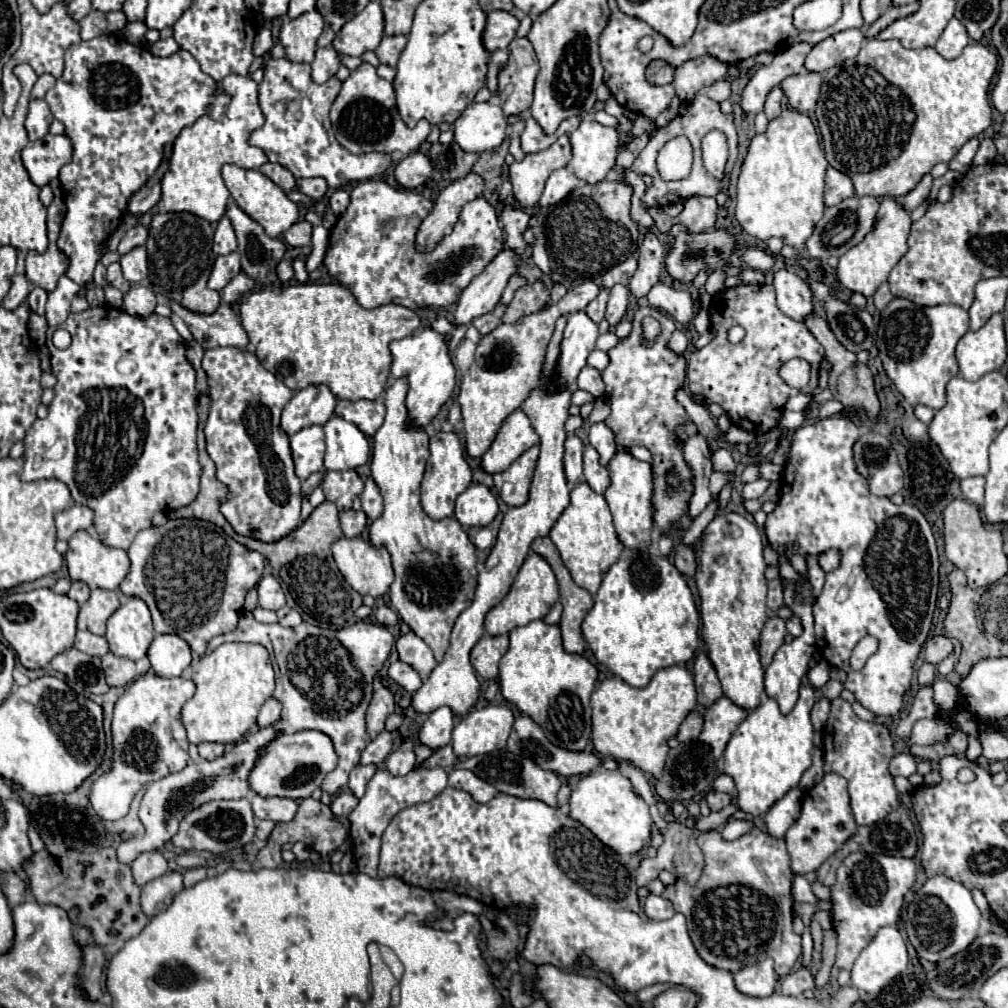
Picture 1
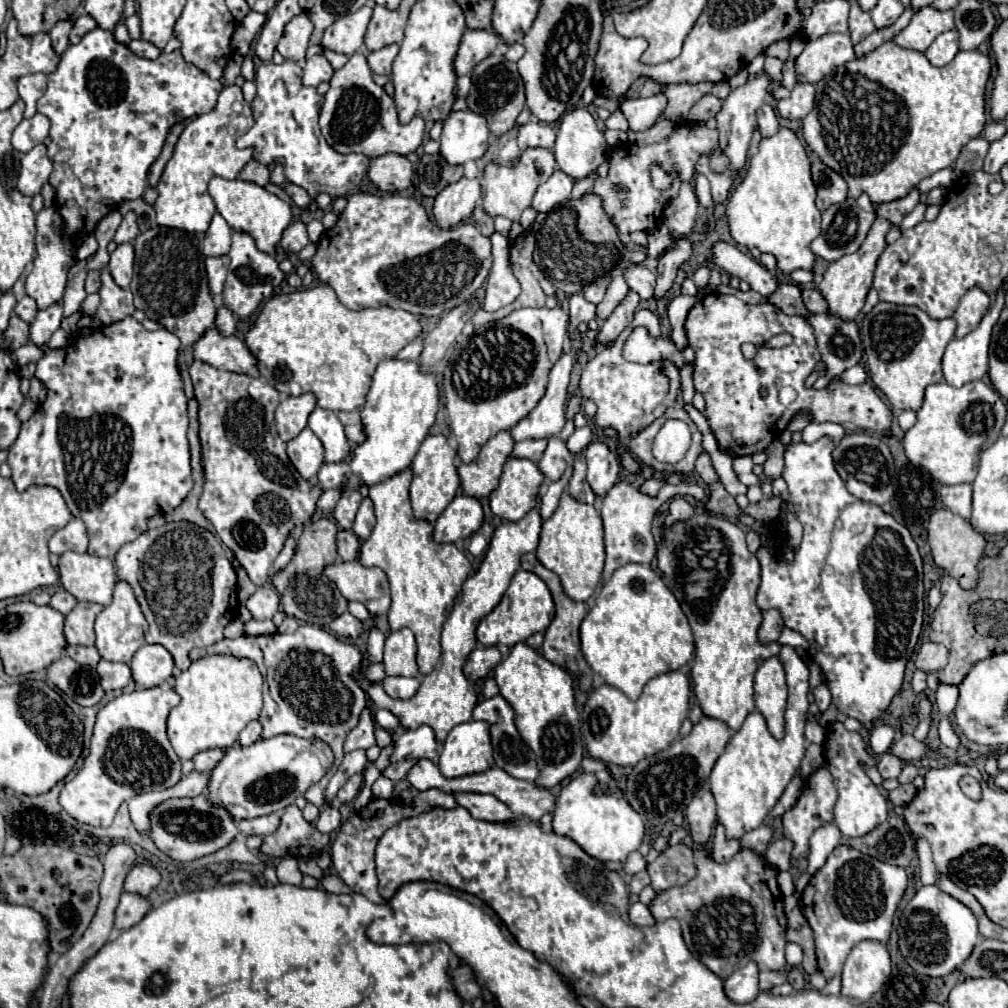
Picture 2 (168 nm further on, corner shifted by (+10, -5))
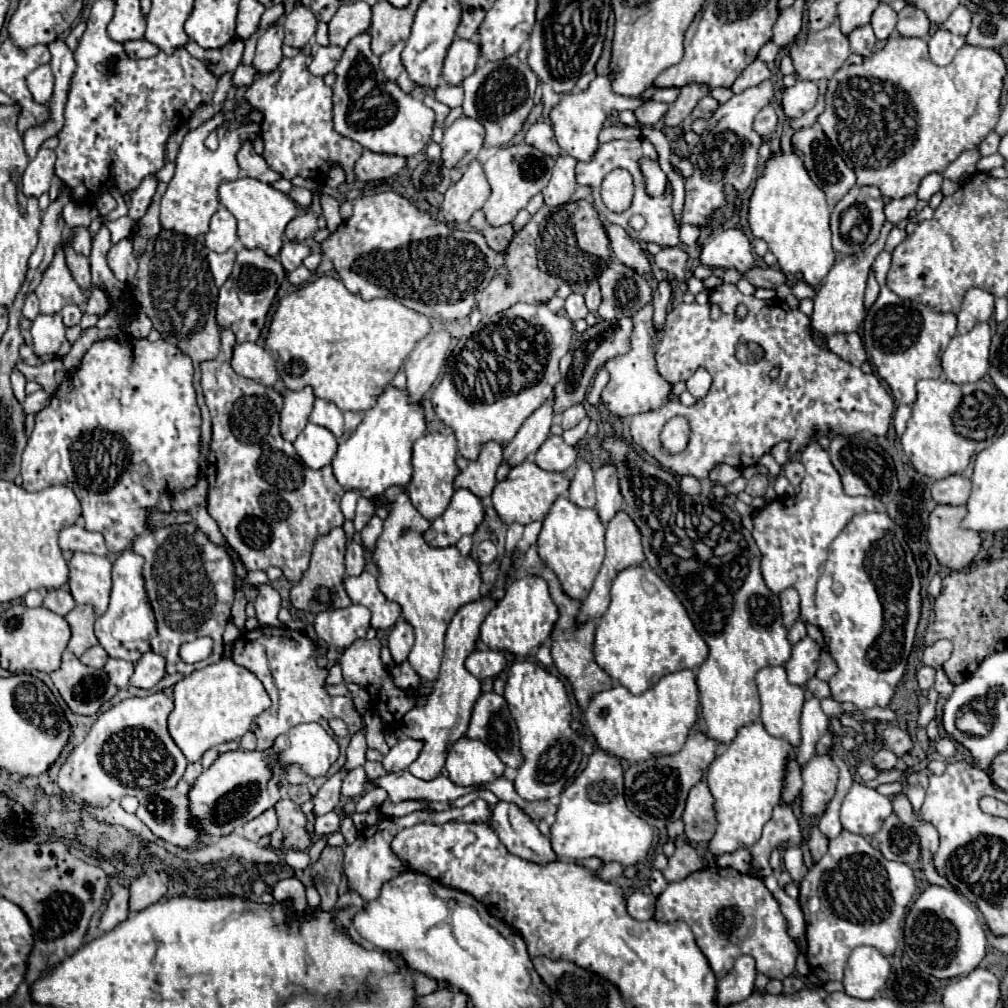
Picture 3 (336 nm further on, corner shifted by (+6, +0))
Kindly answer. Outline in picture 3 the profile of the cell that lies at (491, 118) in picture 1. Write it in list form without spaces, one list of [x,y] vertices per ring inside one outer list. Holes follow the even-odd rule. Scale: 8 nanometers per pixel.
[[[460,117],[456,119],[446,131],[440,143],[442,147],[442,161],[448,169],[464,169],[472,159],[476,159],[478,151],[482,149],[484,141],[484,127],[476,123],[476,119]]]

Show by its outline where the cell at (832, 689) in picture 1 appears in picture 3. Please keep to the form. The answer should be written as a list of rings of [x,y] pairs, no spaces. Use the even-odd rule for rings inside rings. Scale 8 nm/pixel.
[[[812,677],[808,683],[806,683],[806,689],[814,693],[814,697],[818,699],[824,699],[824,697],[830,697],[830,687],[826,681],[820,681],[816,677]]]

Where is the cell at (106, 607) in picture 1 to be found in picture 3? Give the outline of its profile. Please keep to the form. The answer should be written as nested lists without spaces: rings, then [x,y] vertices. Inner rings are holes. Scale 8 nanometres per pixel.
[[[76,605],[68,615],[66,621],[72,629],[72,637],[68,643],[68,649],[76,655],[82,657],[82,653],[94,645],[98,645],[98,639],[94,635],[94,609],[88,605]]]

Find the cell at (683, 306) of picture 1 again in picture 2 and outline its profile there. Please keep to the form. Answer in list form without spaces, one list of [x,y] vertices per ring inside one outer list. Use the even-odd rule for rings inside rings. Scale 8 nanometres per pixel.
[[[630,264],[624,272],[624,278],[632,290],[640,294],[642,300],[652,300],[656,290],[656,276],[642,264]]]

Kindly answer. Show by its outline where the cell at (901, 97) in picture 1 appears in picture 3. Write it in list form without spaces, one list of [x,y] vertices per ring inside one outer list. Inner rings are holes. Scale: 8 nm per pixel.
[[[892,35],[886,45],[872,53],[864,63],[860,65],[848,65],[842,67],[840,71],[836,71],[836,75],[828,81],[828,91],[826,91],[826,109],[824,113],[818,117],[818,123],[824,127],[824,133],[828,135],[828,139],[832,141],[832,145],[836,147],[836,151],[840,151],[840,157],[854,169],[856,177],[858,177],[858,185],[876,185],[880,187],[882,195],[888,199],[902,199],[908,197],[912,193],[916,193],[918,183],[928,175],[928,173],[942,173],[952,161],[956,161],[960,157],[960,153],[970,151],[974,147],[978,147],[982,143],[982,139],[994,131],[998,117],[1000,117],[1000,97],[1002,97],[1002,87],[1004,87],[1004,75],[1006,75],[1006,63],[1000,57],[1000,53],[996,53],[994,49],[984,49],[984,47],[972,47],[972,45],[964,45],[954,61],[946,67],[938,67],[930,61],[928,55],[928,45],[924,39],[900,39],[900,35]]]

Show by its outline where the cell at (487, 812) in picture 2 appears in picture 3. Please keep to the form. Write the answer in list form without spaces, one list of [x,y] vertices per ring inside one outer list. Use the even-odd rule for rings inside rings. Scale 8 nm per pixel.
[[[498,801],[498,805],[492,807],[490,825],[512,855],[538,865],[558,861],[558,855],[550,847],[550,839],[538,831],[536,823],[532,823],[524,811],[516,811],[510,803]]]

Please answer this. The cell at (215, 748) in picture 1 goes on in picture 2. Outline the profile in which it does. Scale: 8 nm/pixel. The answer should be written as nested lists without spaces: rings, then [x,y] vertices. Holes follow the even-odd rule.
[[[212,748],[212,750],[198,752],[192,760],[194,760],[196,770],[200,770],[200,772],[212,772],[218,766],[218,762],[222,760],[222,756],[224,756],[224,750]]]

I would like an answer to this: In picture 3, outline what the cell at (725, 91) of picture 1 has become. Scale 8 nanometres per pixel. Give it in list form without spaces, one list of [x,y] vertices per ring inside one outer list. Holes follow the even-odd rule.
[[[708,95],[708,97],[704,97],[704,99],[700,99],[700,103],[696,105],[696,109],[692,111],[692,119],[698,119],[698,117],[704,117],[704,119],[710,119],[712,117],[712,113],[716,111],[716,107],[718,107],[720,103],[712,97],[712,95]]]

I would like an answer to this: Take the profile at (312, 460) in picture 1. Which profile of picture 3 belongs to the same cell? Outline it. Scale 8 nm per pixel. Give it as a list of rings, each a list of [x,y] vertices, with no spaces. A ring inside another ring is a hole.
[[[308,423],[294,441],[294,449],[310,469],[322,469],[334,459],[338,441],[326,427]]]

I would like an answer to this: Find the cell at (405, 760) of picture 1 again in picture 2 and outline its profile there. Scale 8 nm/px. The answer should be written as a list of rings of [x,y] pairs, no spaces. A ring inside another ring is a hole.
[[[380,776],[374,784],[372,784],[372,792],[374,798],[392,798],[392,790],[394,790],[394,782],[386,776]]]

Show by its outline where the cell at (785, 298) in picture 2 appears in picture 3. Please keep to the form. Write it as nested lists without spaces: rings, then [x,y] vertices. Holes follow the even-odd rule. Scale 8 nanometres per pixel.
[[[752,267],[744,271],[742,277],[748,279],[754,287],[766,287],[766,289],[778,289],[782,283],[792,285],[780,269],[772,269],[772,267]]]

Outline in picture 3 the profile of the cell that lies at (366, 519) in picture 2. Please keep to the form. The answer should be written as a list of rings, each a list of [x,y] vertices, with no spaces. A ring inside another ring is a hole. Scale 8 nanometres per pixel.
[[[374,515],[374,517],[368,521],[368,525],[362,529],[362,545],[372,551],[372,549],[376,547],[378,537],[382,535],[382,529],[384,529],[382,519],[380,519],[378,515]]]

